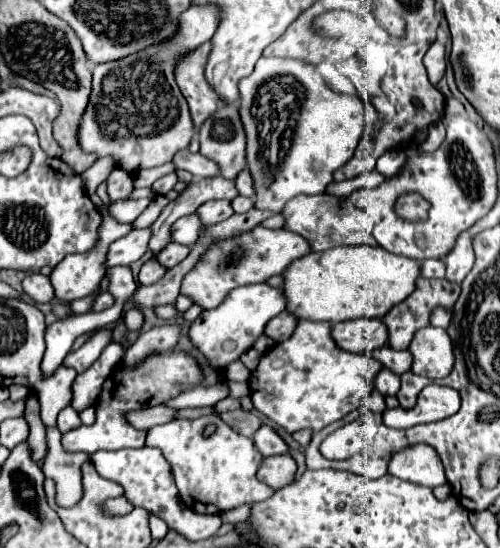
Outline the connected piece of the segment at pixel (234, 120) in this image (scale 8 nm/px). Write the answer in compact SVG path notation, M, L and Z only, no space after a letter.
M223 102L219 110L199 128L201 152L219 164L223 178L237 178L247 166L247 136L239 116L239 106Z

